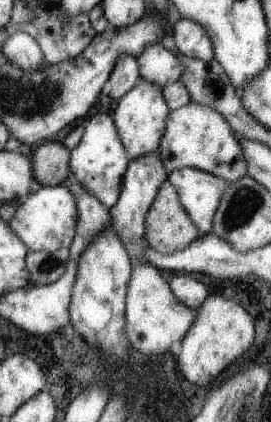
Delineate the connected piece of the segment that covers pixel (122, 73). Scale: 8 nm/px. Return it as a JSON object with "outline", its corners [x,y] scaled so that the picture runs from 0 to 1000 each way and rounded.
{"outline":[[[450,128],[402,171],[387,218],[413,237],[432,239],[513,185],[502,140],[487,130]]]}

